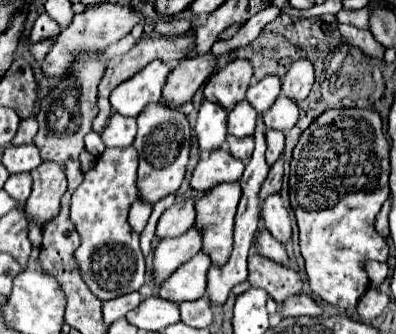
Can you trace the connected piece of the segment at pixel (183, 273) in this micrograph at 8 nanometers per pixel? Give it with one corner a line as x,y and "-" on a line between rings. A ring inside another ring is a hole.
204,253
194,255
188,263
180,265
160,287
158,295
172,303
196,301
206,295
206,273
210,259

